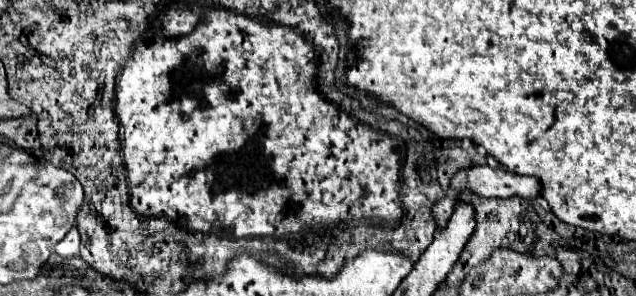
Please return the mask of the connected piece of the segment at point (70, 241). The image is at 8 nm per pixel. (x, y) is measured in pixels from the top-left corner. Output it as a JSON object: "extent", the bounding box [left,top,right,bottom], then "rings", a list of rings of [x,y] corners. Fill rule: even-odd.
{"extent":[56,227,80,259],"rings":[[[72,227],[70,233],[56,245],[56,253],[62,259],[72,259],[72,257],[80,255],[80,235],[78,235],[76,227]]]}

